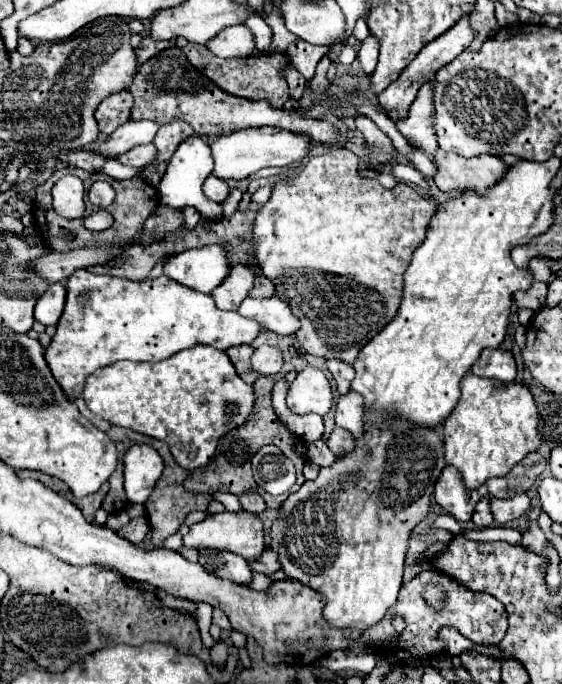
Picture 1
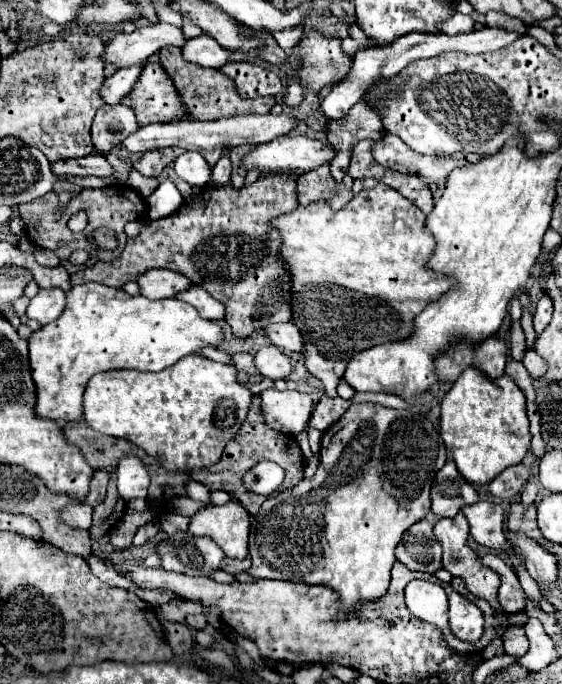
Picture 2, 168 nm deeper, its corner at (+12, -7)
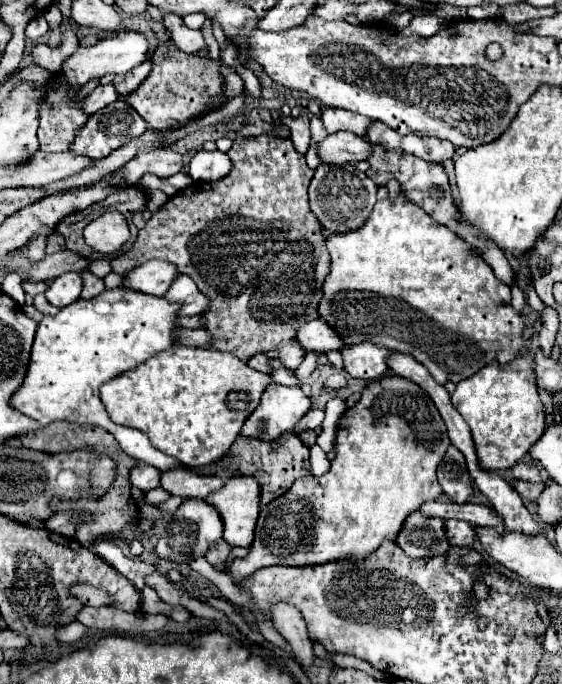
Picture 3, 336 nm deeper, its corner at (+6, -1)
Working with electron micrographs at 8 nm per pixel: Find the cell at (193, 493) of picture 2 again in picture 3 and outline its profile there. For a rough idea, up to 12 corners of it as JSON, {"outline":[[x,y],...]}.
{"outline":[[116,287],[44,317],[10,405],[40,425],[112,423],[106,381],[174,345],[178,303]]}

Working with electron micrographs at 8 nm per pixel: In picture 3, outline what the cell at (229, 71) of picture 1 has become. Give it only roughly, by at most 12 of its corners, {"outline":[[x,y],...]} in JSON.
{"outline":[[172,41],[126,103],[168,129],[222,99],[220,61]]}

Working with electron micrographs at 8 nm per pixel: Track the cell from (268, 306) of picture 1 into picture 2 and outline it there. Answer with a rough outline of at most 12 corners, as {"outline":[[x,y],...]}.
{"outline":[[294,323],[264,329],[266,339],[282,351],[302,351]]}

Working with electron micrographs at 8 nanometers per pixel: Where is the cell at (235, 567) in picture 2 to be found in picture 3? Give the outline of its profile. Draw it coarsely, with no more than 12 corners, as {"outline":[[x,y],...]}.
{"outline":[[220,539],[204,555],[214,567],[228,563],[230,545]]}

